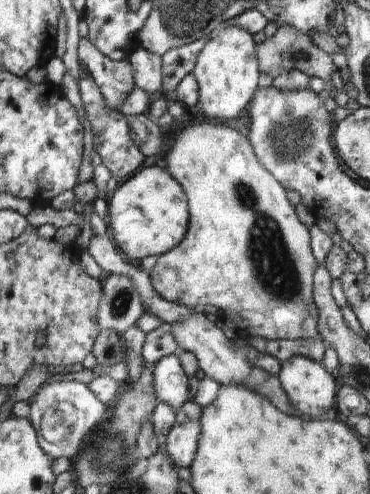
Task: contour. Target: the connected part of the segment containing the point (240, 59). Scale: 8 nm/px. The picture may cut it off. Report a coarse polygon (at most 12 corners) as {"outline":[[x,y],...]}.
{"outline":[[212,35],[191,72],[202,114],[246,114],[258,88],[253,35]]}

